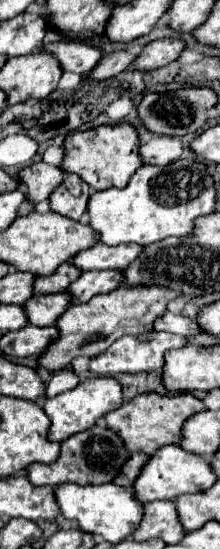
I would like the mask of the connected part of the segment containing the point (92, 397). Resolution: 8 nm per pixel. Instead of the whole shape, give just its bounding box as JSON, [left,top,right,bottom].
[45,376,123,442]

